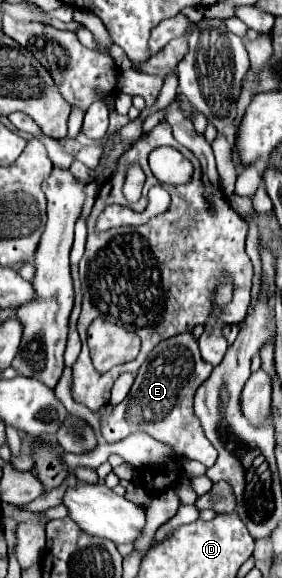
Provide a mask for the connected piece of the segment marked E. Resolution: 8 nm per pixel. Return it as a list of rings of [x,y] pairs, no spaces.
[[[190,331],[168,337],[152,349],[148,359],[140,367],[128,397],[120,405],[112,407],[112,413],[108,417],[100,417],[102,437],[108,443],[116,443],[132,433],[144,431],[172,449],[172,455],[158,465],[164,471],[152,471],[150,477],[148,471],[142,471],[142,481],[150,491],[168,489],[178,479],[180,459],[194,459],[204,463],[206,467],[212,467],[216,463],[218,453],[212,447],[212,443],[206,439],[202,425],[194,415],[194,407],[192,407],[196,389],[210,377],[210,373],[212,367],[206,365],[206,361],[202,361],[198,343]]]

